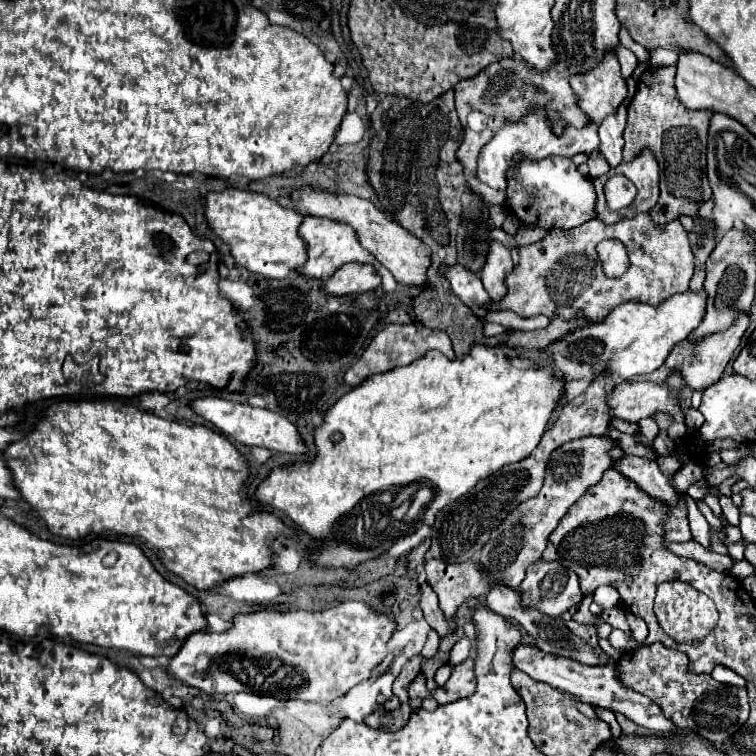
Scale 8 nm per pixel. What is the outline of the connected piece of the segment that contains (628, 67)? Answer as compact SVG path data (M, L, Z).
M619 46L619 50L617 50L617 58L619 58L619 64L621 64L621 74L623 74L623 78L627 80L631 74L633 74L633 70L637 68L637 58L635 58L635 54L631 52L631 50L627 50L627 48L623 48L623 46Z

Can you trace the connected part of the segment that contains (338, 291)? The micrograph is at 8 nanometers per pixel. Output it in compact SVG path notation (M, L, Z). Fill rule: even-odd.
M345 264L321 288L329 296L363 294L381 286L381 276L371 264Z

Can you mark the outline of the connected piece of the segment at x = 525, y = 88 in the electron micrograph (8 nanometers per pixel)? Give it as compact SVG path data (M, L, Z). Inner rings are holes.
M503 58L499 62L489 64L489 68L483 68L477 76L461 80L455 86L455 106L465 130L463 144L457 150L457 160L469 172L475 172L477 156L485 142L491 140L493 132L497 132L497 128L501 128L505 120L521 120L527 108L545 108L545 112L549 112L549 122L555 134L561 134L565 126L583 128L587 124L587 116L577 106L577 98L567 78L559 78L549 72L545 76L537 76L537 72L529 72L529 68L525 68L525 62L517 58ZM473 110L479 110L487 116L487 128L481 132L475 132L467 126L467 114Z

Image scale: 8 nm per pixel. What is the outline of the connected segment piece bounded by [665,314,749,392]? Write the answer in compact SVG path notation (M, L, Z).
M741 314L739 320L735 320L735 324L727 332L723 332L723 334L717 332L717 334L707 336L705 340L699 340L699 342L683 340L683 342L677 344L677 348L673 348L673 352L669 352L669 356L665 360L665 366L669 366L669 368L681 368L685 384L691 390L703 392L703 390L707 390L709 386L713 386L721 378L721 374L723 374L725 366L729 364L733 352L737 350L737 346L741 342L741 336L747 330L747 326L749 326L749 316Z

